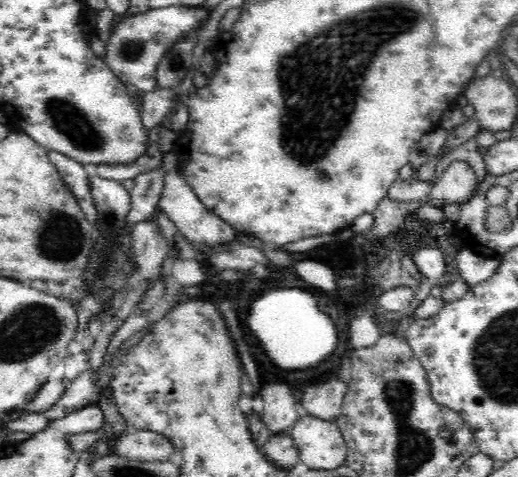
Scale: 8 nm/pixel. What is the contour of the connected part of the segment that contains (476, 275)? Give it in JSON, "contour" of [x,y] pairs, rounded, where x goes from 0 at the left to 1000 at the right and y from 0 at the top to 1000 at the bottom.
{"contour":[[[898,518],[884,520],[878,545],[882,545],[888,583],[902,589],[905,600],[936,585],[944,587],[965,551],[965,543],[958,537],[927,535]]]}

